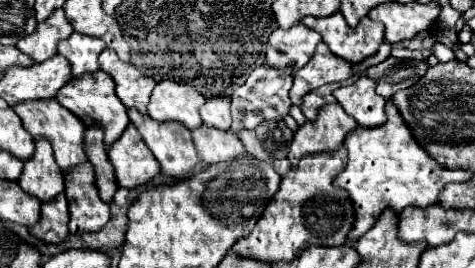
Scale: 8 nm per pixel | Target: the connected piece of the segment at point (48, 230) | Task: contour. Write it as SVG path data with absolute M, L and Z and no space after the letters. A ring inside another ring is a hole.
M57 194L57 198L53 198L53 202L41 204L41 218L39 218L37 226L29 226L29 232L45 242L59 244L69 234L67 224L69 224L67 198L65 198L65 194Z

